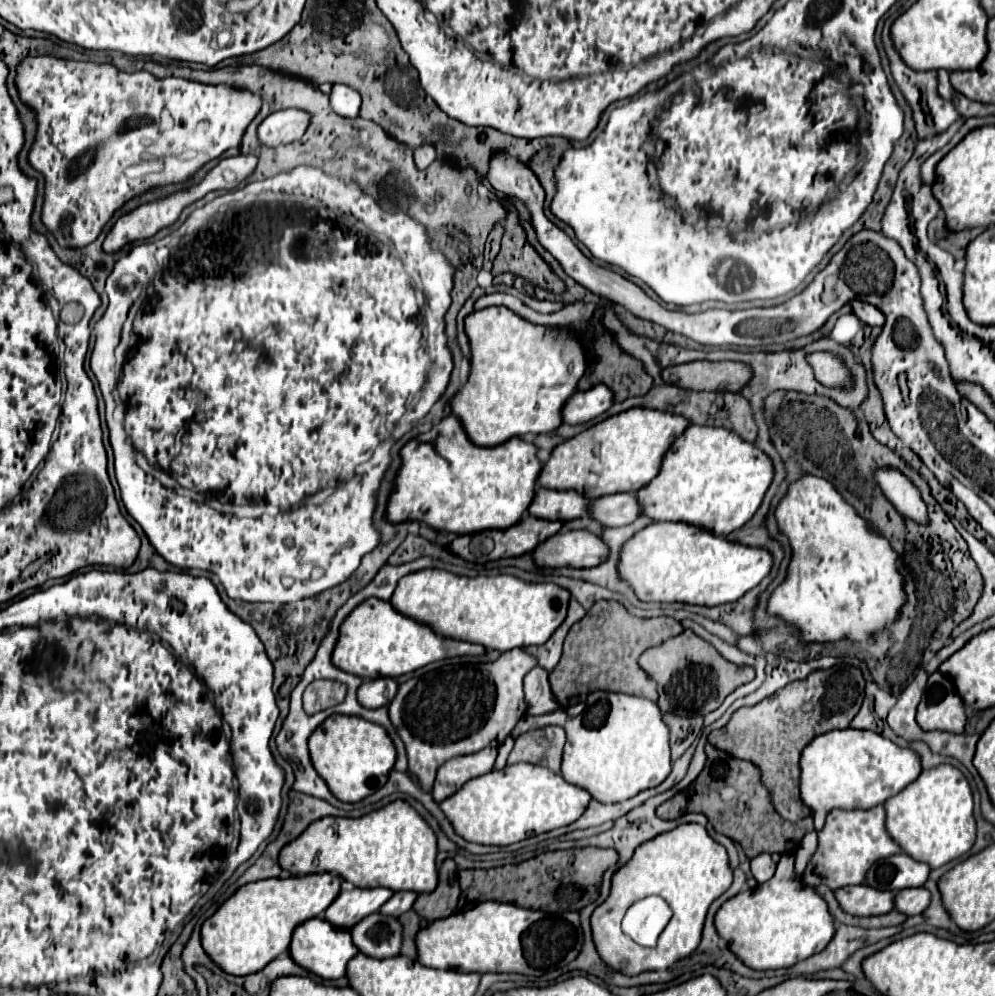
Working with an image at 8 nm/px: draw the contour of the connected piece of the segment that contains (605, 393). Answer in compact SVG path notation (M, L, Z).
M604 384L594 386L586 392L576 392L562 410L564 422L582 424L604 414L614 404L614 392L604 388Z

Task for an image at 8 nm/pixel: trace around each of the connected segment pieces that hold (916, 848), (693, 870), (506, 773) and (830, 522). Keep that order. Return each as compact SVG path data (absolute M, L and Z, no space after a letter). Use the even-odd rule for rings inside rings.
M952 764L924 770L914 784L886 800L884 806L888 834L904 848L906 854L930 864L930 868L940 868L950 860L968 854L976 842L974 796L964 774Z
M680 824L678 828L640 844L632 860L614 874L608 900L592 914L592 934L600 958L614 970L628 976L670 968L674 962L690 956L698 948L708 908L732 886L732 880L734 876L726 848L712 840L706 828L700 824ZM650 894L662 896L672 908L674 916L660 934L658 946L642 948L636 946L636 942L632 942L628 936L620 936L620 920L636 900L642 900Z
M518 762L502 770L478 776L440 804L454 830L468 842L508 846L536 834L544 834L578 820L592 796L580 786L568 784L560 774L536 764Z
M804 476L790 484L788 496L780 502L774 514L778 518L778 526L790 538L794 558L790 562L786 582L772 592L768 606L770 614L778 614L788 624L794 624L802 632L804 642L834 642L840 638L866 640L870 634L876 634L886 624L894 622L900 606L904 604L904 580L896 568L896 554L888 540L876 536L866 526L866 520L844 502L828 480Z

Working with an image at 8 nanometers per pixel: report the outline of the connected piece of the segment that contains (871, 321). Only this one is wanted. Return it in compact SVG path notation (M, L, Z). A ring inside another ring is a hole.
M854 300L854 302L852 302L852 310L854 310L854 314L856 314L864 324L882 328L882 324L884 324L884 316L882 316L882 312L878 312L878 308L874 308L874 306L866 304L866 302Z

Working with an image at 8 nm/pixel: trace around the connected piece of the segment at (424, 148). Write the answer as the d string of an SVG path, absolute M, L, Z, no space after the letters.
M422 145L414 151L414 162L418 169L424 170L436 160L434 145Z

